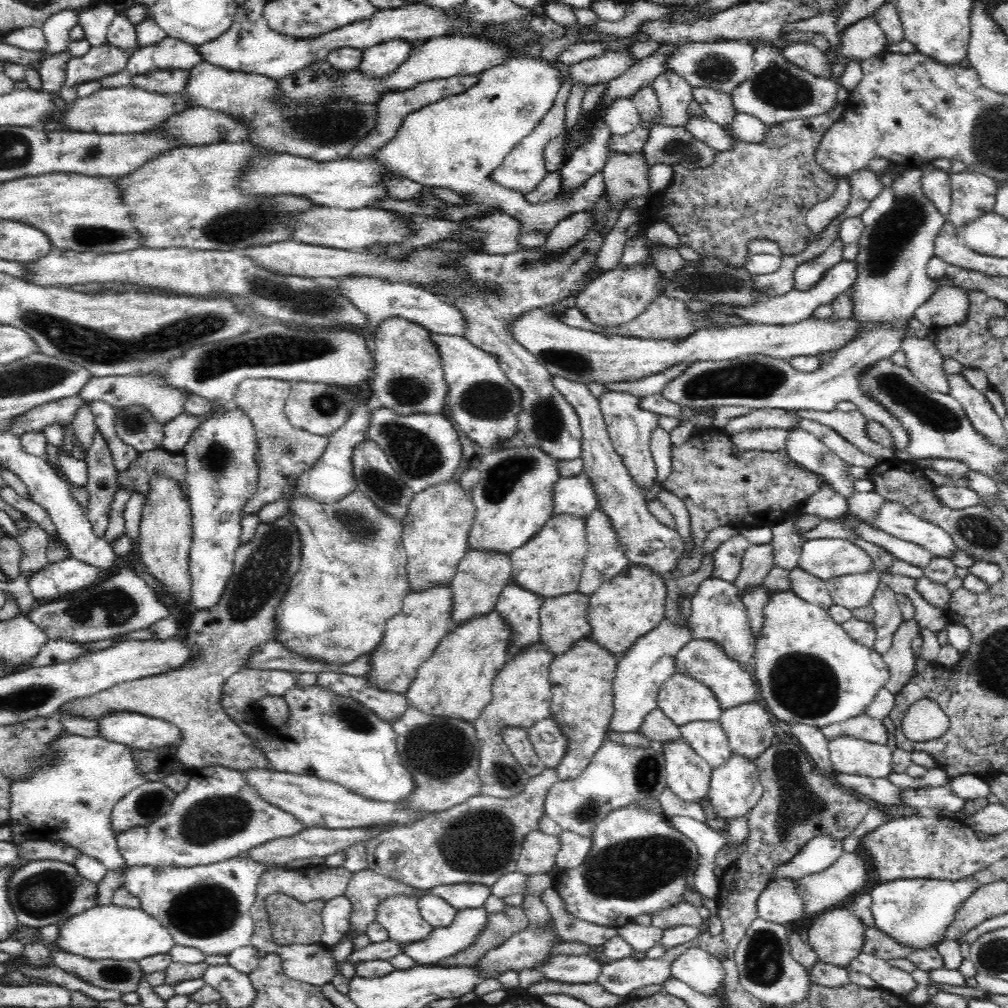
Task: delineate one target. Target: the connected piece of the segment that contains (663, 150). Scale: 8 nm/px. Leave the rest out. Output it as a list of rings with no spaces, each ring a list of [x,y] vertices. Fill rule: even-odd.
[[[654,126],[643,146],[648,170],[654,164],[679,164],[688,170],[710,166],[717,153],[706,142],[696,140],[684,127]]]

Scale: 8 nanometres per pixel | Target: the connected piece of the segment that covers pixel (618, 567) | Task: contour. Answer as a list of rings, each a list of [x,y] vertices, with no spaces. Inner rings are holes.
[[[596,507],[586,520],[588,552],[578,591],[590,596],[604,582],[610,582],[630,565],[624,547],[618,543],[612,521],[602,507]]]

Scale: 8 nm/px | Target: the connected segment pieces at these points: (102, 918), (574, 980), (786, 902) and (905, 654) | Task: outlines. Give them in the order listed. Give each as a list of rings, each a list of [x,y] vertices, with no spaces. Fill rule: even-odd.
[[[96,905],[82,914],[70,917],[60,927],[56,944],[69,954],[84,956],[91,960],[110,958],[122,963],[142,960],[154,954],[166,954],[175,946],[172,933],[154,916],[141,908]]]
[[[588,954],[582,956],[552,956],[545,963],[535,966],[548,979],[570,984],[588,984],[600,976],[605,964]]]
[[[786,878],[770,882],[756,899],[756,910],[764,920],[790,926],[806,913],[796,880]]]
[[[915,619],[902,622],[894,634],[891,649],[882,654],[890,671],[885,688],[894,694],[898,694],[914,676],[916,654],[912,643],[921,630],[923,629]]]

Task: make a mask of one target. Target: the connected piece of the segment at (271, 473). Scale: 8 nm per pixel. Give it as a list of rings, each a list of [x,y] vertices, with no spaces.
[[[248,378],[238,384],[235,406],[242,409],[255,426],[259,463],[258,488],[242,510],[242,518],[248,514],[258,514],[265,504],[284,498],[286,490],[292,489],[288,478],[296,478],[311,470],[327,447],[329,435],[312,435],[300,427],[294,427],[286,417],[285,403],[291,394],[292,383],[274,378]]]

